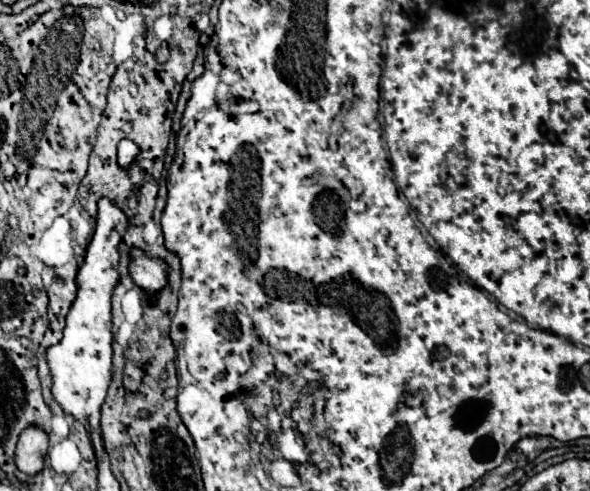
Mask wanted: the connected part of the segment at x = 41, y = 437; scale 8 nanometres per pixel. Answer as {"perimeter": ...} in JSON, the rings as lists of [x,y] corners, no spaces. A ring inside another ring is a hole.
{"perimeter":[[[24,429],[16,447],[16,467],[26,475],[36,475],[44,467],[48,451],[48,435],[42,429]]]}

